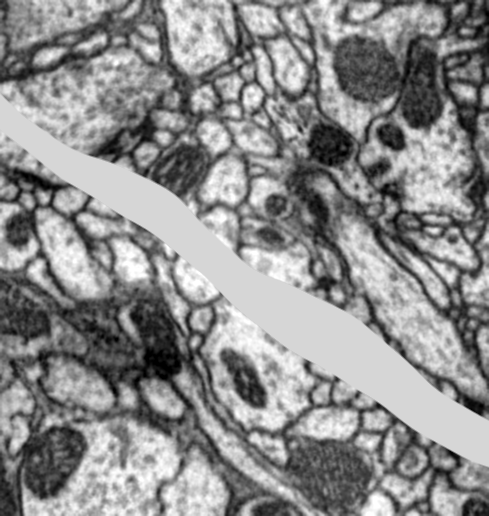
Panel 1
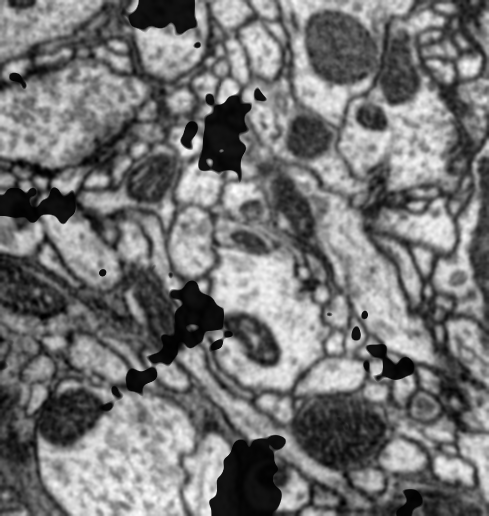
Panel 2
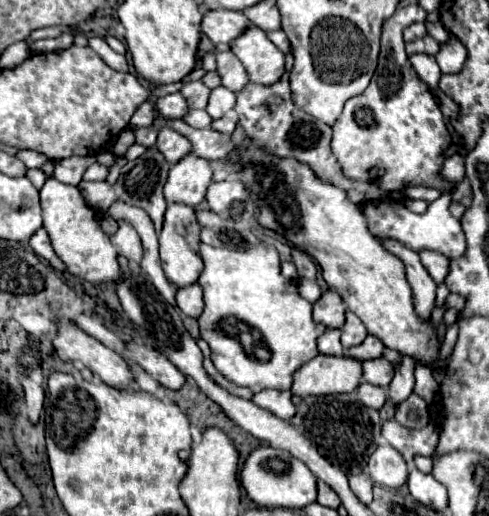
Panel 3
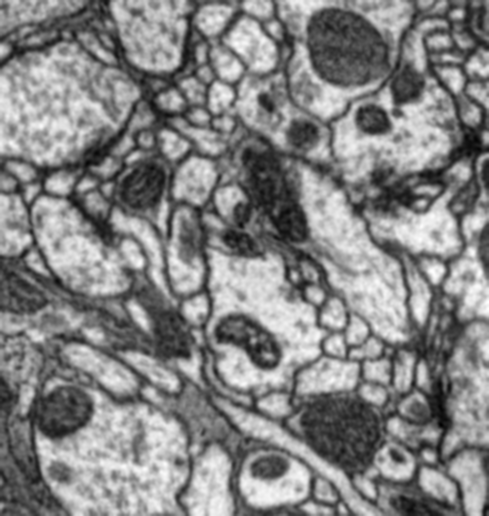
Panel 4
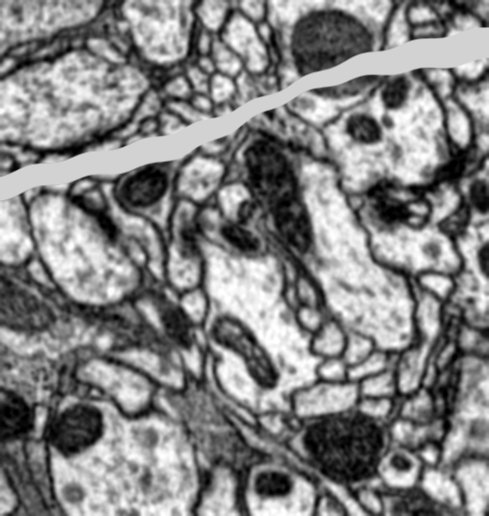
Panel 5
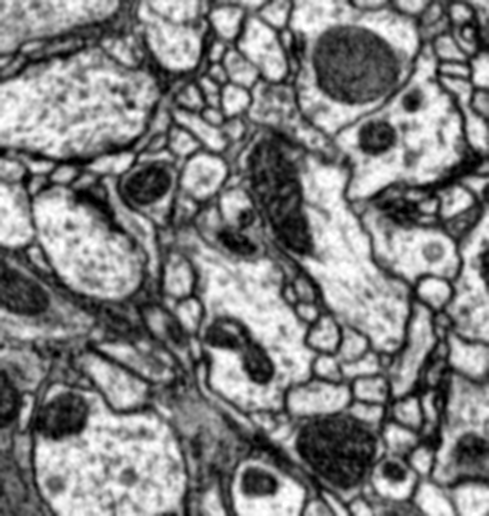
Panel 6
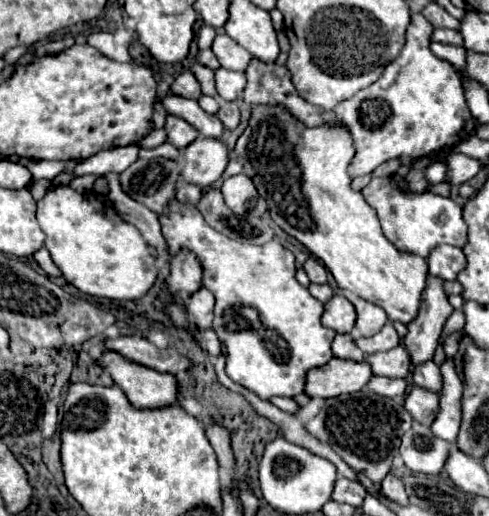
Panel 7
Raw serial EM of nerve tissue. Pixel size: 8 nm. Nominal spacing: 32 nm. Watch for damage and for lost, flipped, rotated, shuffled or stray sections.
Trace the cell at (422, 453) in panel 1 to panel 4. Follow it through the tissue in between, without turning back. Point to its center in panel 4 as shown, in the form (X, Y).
(416, 407)

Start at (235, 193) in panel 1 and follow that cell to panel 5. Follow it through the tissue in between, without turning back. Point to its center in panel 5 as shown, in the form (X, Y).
(200, 178)

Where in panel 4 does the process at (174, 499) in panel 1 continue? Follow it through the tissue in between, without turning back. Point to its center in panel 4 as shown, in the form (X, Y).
(209, 498)

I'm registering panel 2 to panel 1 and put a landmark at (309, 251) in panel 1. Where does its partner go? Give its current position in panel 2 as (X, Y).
(295, 254)

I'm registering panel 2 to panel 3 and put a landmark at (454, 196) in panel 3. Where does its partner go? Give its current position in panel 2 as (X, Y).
(453, 192)

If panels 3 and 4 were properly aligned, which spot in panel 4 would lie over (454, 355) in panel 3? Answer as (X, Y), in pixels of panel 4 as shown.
(453, 354)

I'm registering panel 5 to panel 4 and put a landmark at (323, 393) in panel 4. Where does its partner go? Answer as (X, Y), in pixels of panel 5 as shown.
(323, 413)

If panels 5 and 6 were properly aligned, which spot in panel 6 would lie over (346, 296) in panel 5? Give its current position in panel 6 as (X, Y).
(345, 291)

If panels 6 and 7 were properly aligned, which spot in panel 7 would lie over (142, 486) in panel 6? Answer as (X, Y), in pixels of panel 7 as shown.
(172, 479)

